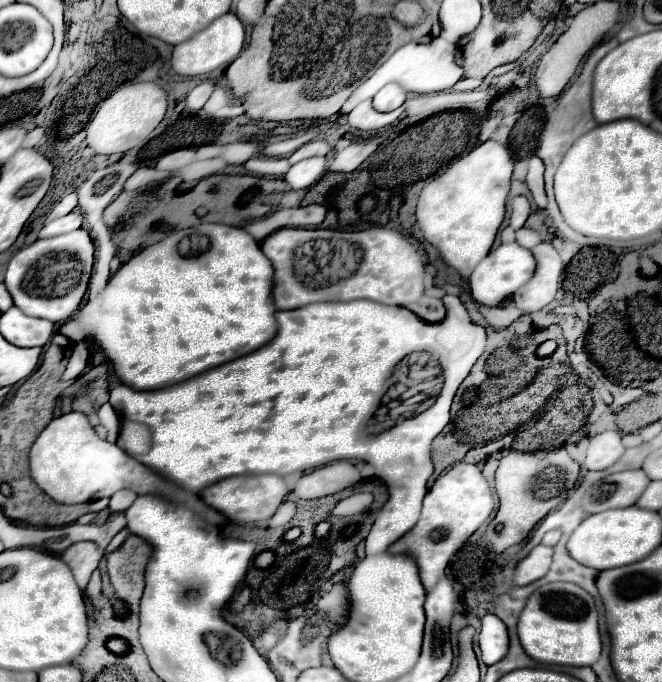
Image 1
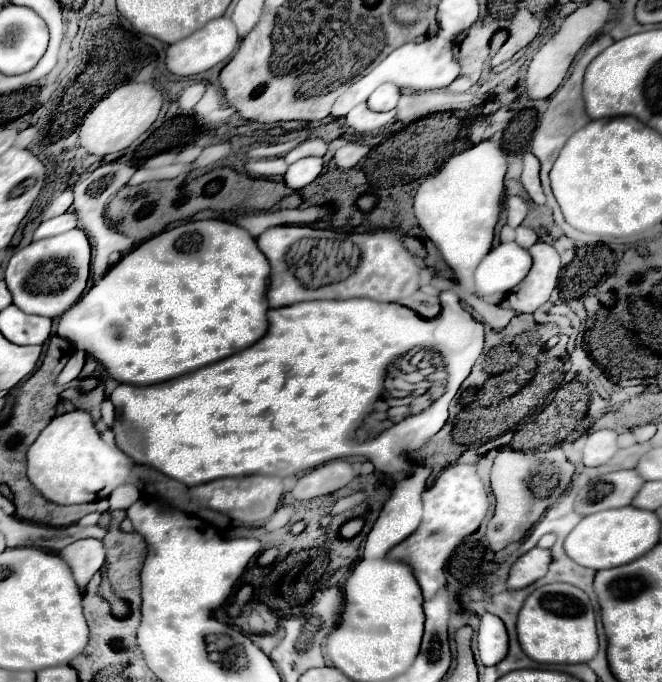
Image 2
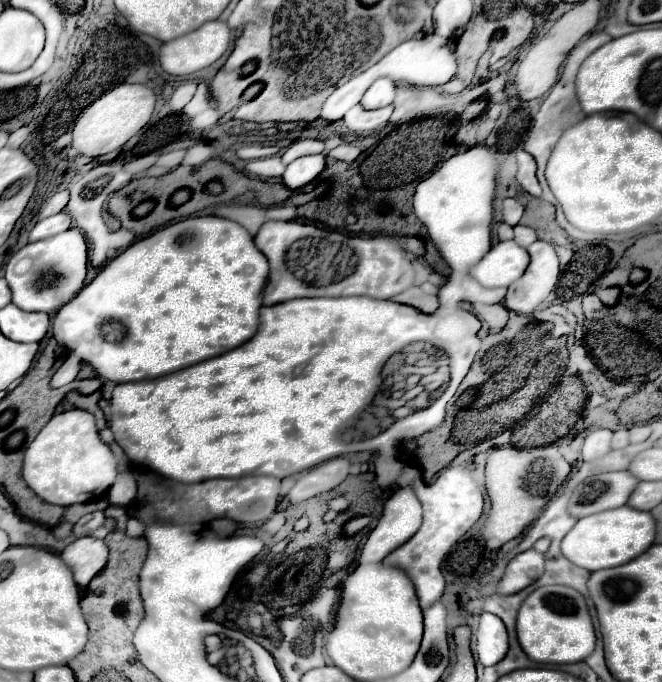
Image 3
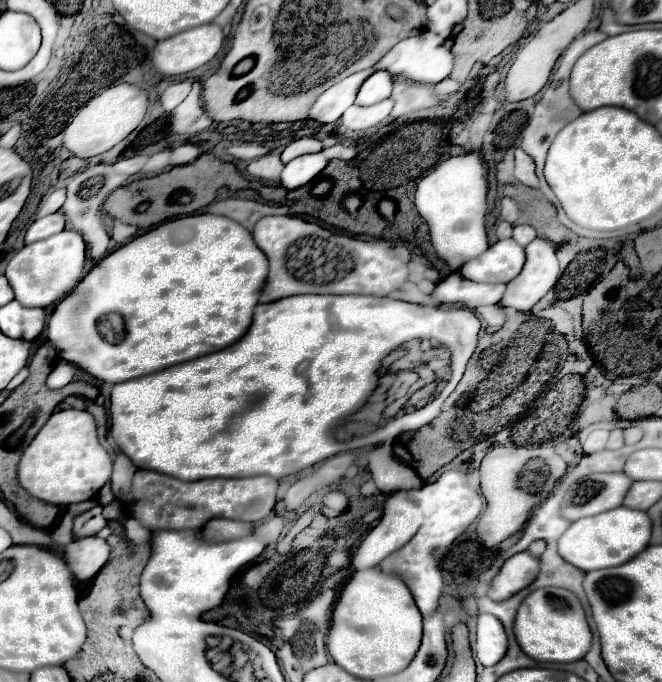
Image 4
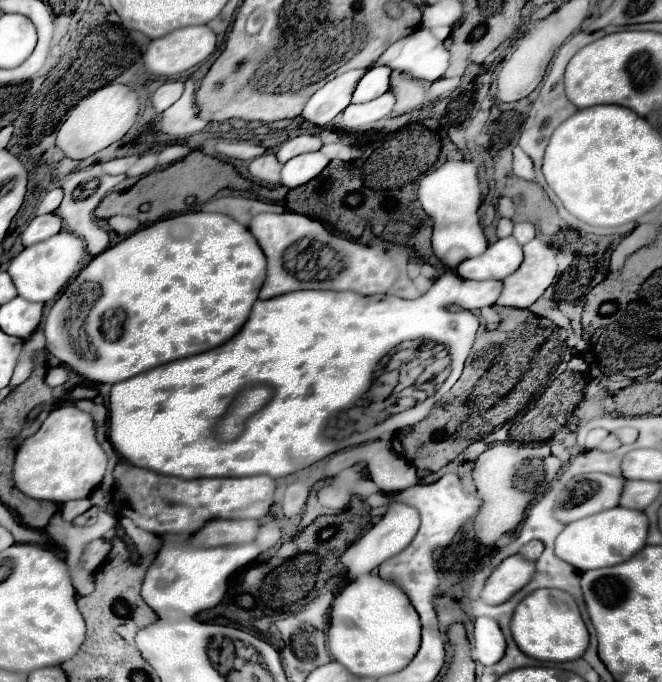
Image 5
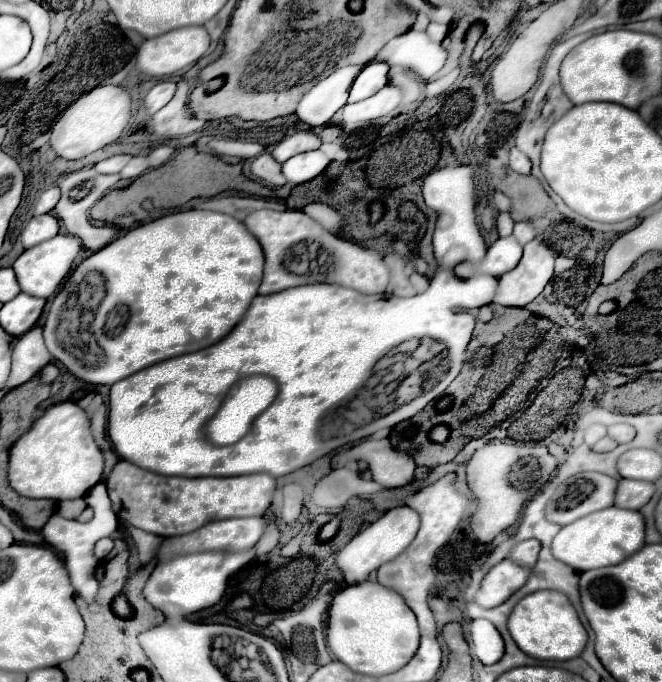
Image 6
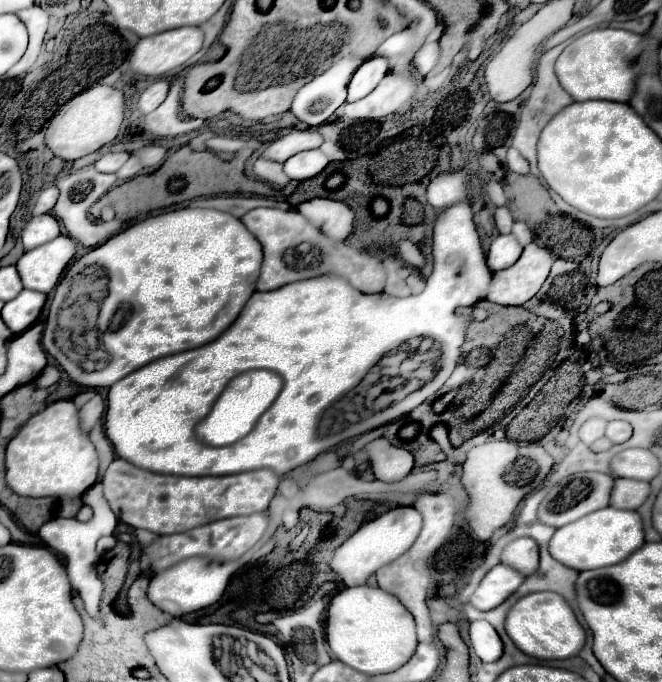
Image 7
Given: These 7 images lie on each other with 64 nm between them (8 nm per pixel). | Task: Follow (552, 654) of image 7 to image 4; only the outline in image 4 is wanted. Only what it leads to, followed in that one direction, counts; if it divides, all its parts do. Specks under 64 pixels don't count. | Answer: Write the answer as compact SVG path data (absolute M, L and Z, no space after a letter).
M538 588L520 604L514 620L514 636L520 648L536 662L576 662L592 646L592 632L578 598L564 588Z

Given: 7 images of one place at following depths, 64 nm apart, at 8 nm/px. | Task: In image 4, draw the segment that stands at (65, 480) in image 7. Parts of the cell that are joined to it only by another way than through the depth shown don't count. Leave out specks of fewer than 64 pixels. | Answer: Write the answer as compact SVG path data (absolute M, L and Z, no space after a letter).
M76 408L54 412L28 448L24 448L18 462L18 482L26 486L26 492L56 506L94 498L110 480L110 474L112 462L98 442L94 416Z

